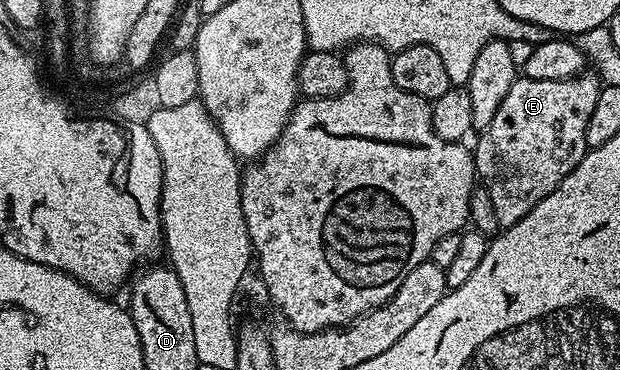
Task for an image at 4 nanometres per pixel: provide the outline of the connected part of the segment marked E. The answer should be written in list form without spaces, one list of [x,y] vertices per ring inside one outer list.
[[[582,73],[565,80],[531,80],[519,77],[511,85],[507,97],[503,97],[503,105],[499,105],[491,125],[476,136],[477,147],[472,148],[473,163],[477,167],[477,178],[480,186],[491,193],[491,201],[495,205],[495,217],[499,217],[502,228],[515,225],[543,197],[552,193],[583,161],[585,152],[590,150],[587,145],[587,121],[591,121],[591,112],[595,109],[595,101],[599,101],[599,93],[603,86],[602,80],[593,73]]]

